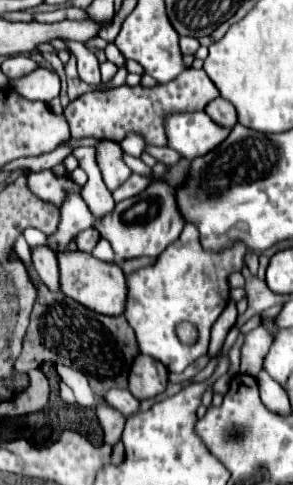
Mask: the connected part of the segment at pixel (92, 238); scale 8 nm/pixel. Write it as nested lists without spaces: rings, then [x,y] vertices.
[[[87,228],[87,230],[83,230],[83,232],[77,234],[77,248],[81,252],[91,252],[95,248],[95,244],[97,244],[99,238],[101,236],[99,236],[99,232],[95,228]]]

